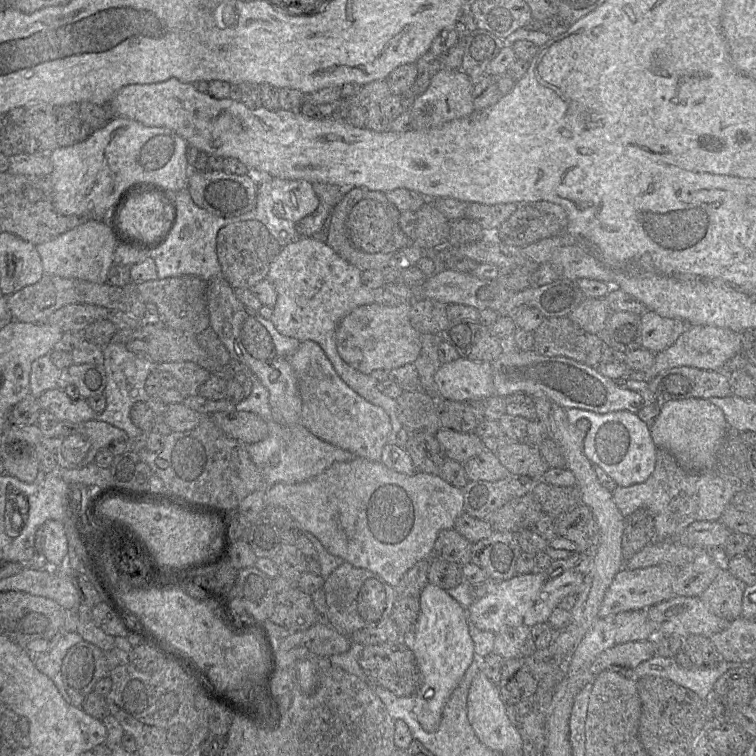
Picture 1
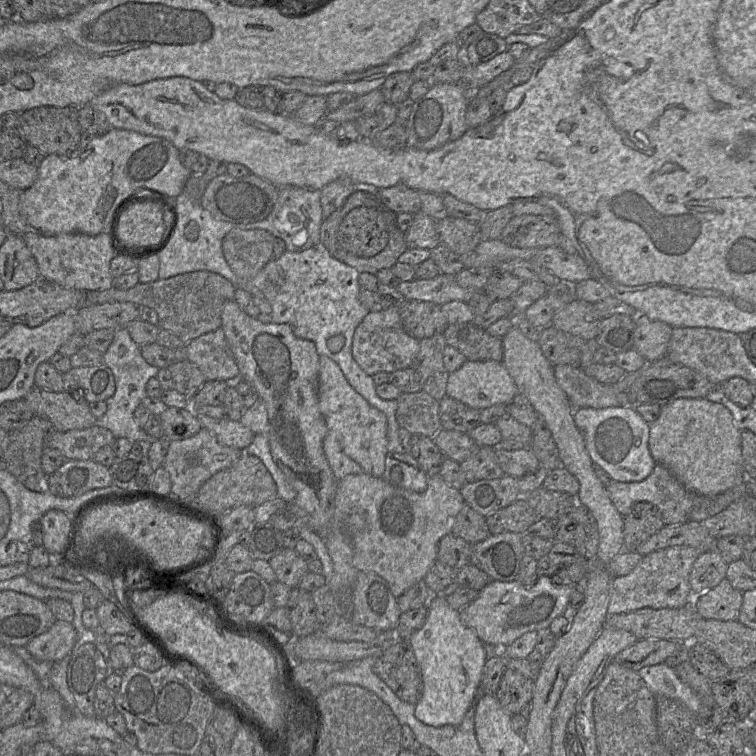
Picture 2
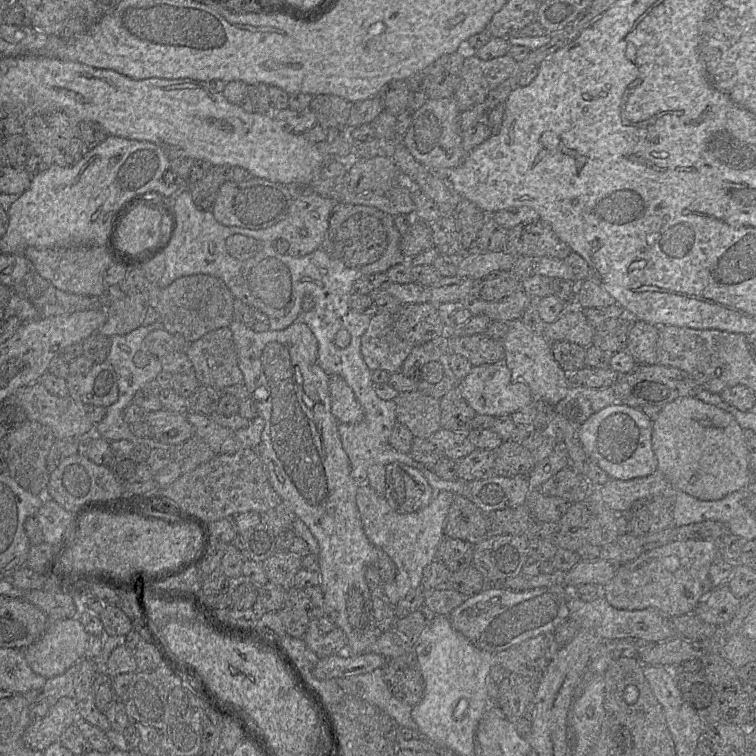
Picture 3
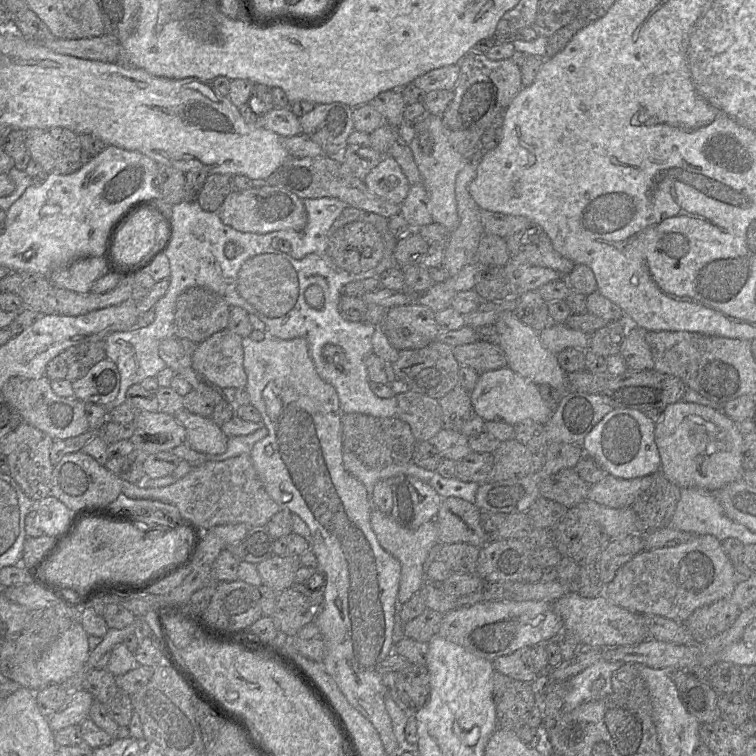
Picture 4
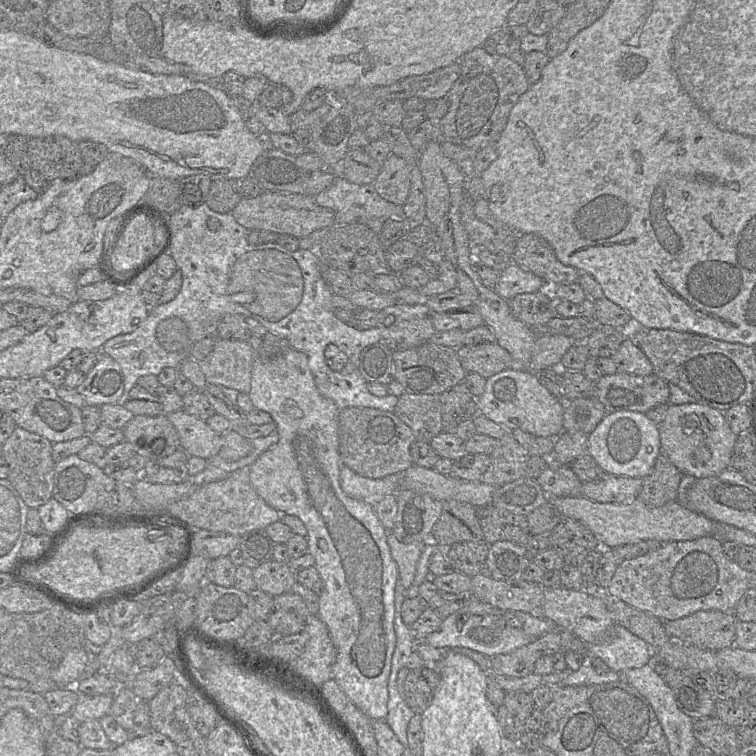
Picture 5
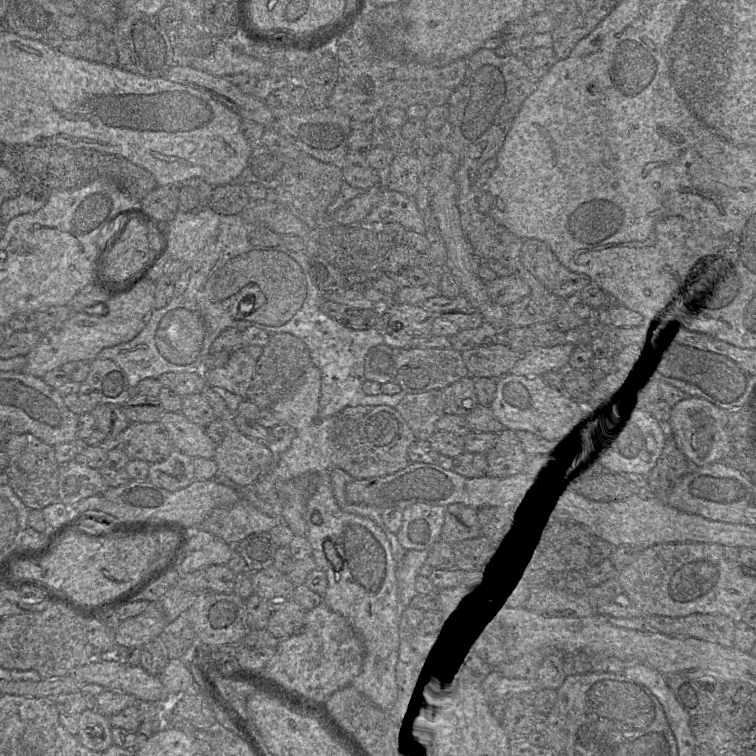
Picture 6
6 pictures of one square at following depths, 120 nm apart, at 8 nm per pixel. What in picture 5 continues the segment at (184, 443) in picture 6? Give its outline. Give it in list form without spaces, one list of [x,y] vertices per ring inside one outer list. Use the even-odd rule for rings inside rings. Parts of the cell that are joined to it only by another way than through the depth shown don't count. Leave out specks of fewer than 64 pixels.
[[[184,410],[166,415],[178,433],[180,448],[189,457],[195,456],[207,460],[218,455],[221,435],[214,432],[206,421],[189,415]]]

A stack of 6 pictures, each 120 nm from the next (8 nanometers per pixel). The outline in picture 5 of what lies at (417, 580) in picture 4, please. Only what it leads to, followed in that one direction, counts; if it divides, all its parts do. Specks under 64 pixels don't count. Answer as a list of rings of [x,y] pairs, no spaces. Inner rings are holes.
[[[388,531],[387,543],[391,555],[398,566],[400,583],[407,590],[413,583],[417,564],[425,542],[404,543]]]

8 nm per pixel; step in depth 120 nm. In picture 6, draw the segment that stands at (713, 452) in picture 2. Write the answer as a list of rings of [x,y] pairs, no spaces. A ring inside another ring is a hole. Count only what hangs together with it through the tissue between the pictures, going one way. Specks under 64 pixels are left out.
[[[689,397],[672,406],[667,425],[664,426],[687,461],[703,467],[725,458],[731,439],[727,432],[727,420],[726,410],[703,398]]]

